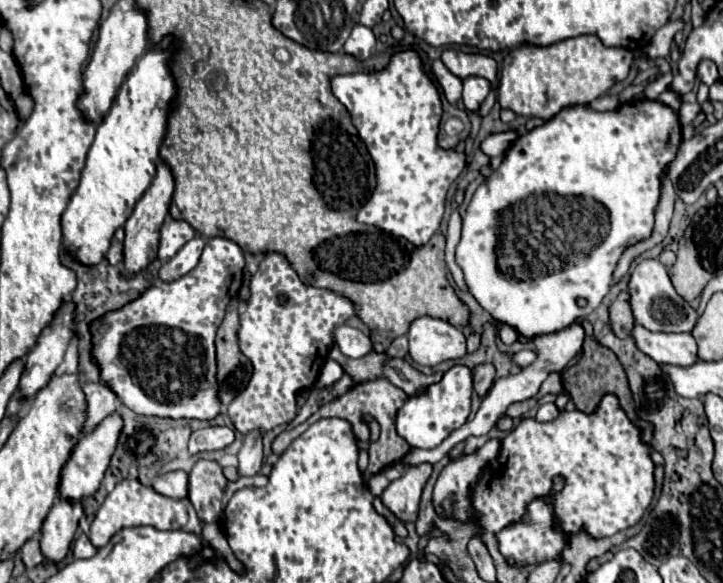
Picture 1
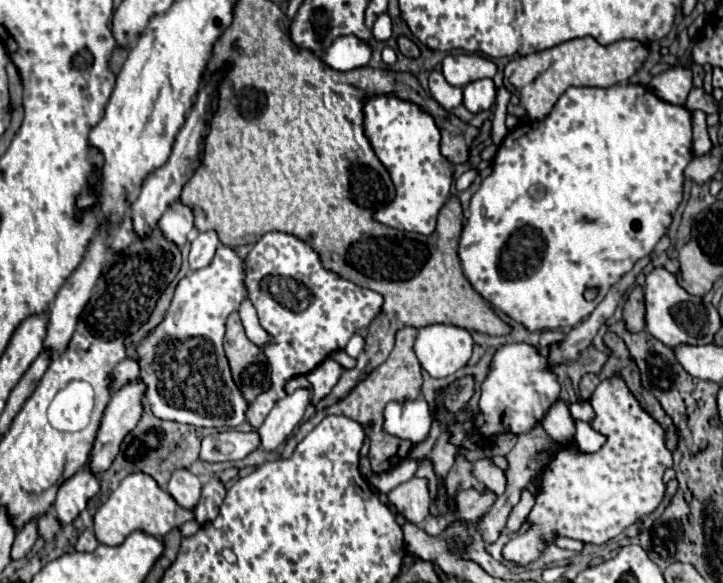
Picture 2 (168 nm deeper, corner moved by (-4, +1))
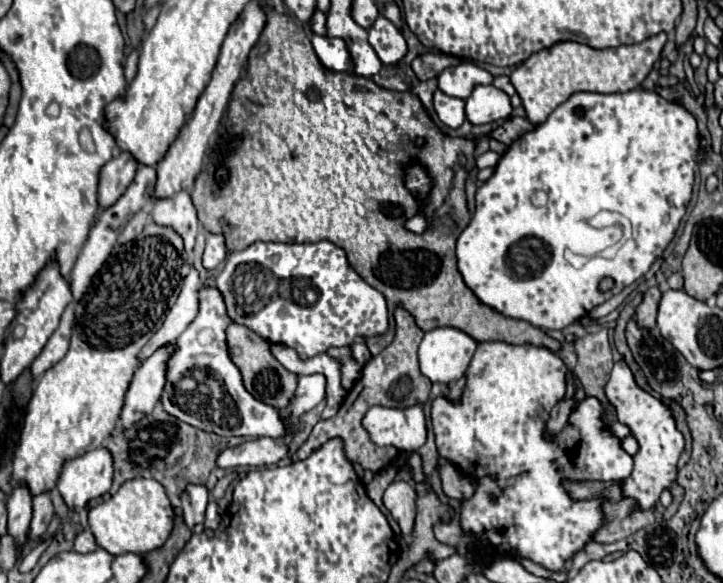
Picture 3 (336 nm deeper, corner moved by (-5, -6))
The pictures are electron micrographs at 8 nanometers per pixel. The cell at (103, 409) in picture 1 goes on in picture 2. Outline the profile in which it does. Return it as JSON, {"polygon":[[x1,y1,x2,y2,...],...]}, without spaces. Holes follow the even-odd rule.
{"polygon":[[125,358,123,362,119,362,117,366,115,366,115,370,113,370,113,384,111,384,111,388,113,390,119,390,121,386,125,386,129,380,135,380,137,376,139,376,139,362,137,362,137,358]]}

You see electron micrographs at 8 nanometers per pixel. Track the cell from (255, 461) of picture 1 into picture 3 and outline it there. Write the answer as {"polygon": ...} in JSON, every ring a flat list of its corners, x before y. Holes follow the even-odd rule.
{"polygon":[[300,375,294,397,284,409,280,409,280,417,286,427,286,435,280,437,282,443,288,443,294,437,294,431,300,425,300,417,314,409,324,399,324,387,326,387,324,375]]}

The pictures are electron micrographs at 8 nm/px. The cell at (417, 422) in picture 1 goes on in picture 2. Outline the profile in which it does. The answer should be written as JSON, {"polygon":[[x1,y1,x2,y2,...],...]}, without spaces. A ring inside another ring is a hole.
{"polygon":[[425,400,389,402,383,412,383,428,387,434,419,444,427,438,431,428,431,414]]}

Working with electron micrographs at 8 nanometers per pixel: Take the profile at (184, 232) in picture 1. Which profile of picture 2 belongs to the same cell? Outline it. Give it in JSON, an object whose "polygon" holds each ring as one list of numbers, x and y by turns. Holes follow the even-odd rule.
{"polygon":[[175,200,165,210,165,214,157,222,157,226,163,230,167,240,181,246,187,242,187,234,193,230,193,212,189,206,181,204,181,200]]}

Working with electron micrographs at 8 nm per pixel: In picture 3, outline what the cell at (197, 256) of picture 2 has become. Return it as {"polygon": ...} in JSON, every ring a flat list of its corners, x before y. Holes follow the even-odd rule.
{"polygon":[[206,235,206,247,202,253,202,267,214,269,220,261,226,259,226,245,222,235]]}

